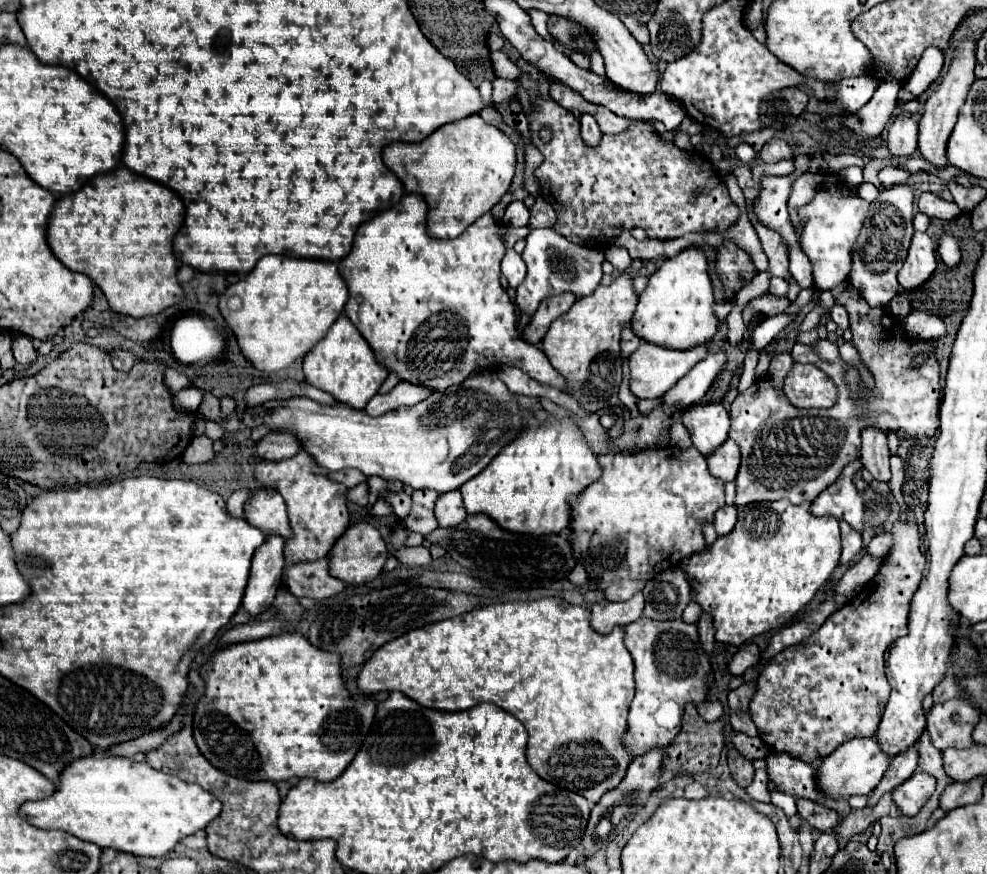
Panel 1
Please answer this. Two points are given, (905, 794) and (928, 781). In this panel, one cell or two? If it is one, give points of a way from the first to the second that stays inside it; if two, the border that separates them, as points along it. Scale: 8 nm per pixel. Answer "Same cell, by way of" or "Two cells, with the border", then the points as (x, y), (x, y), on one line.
Same cell, by way of (914, 787)

